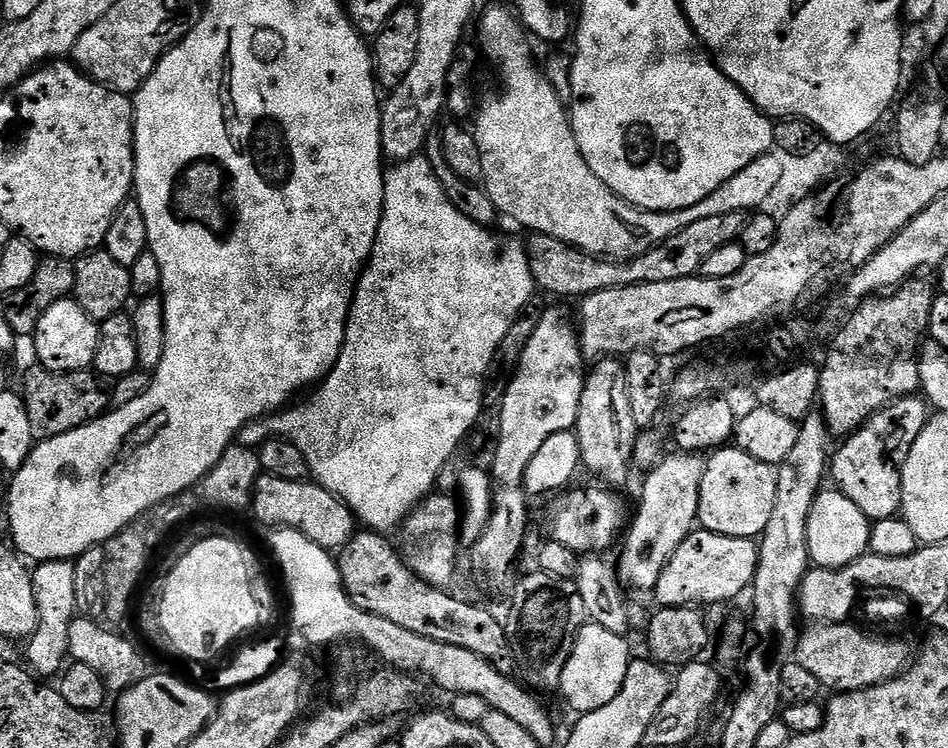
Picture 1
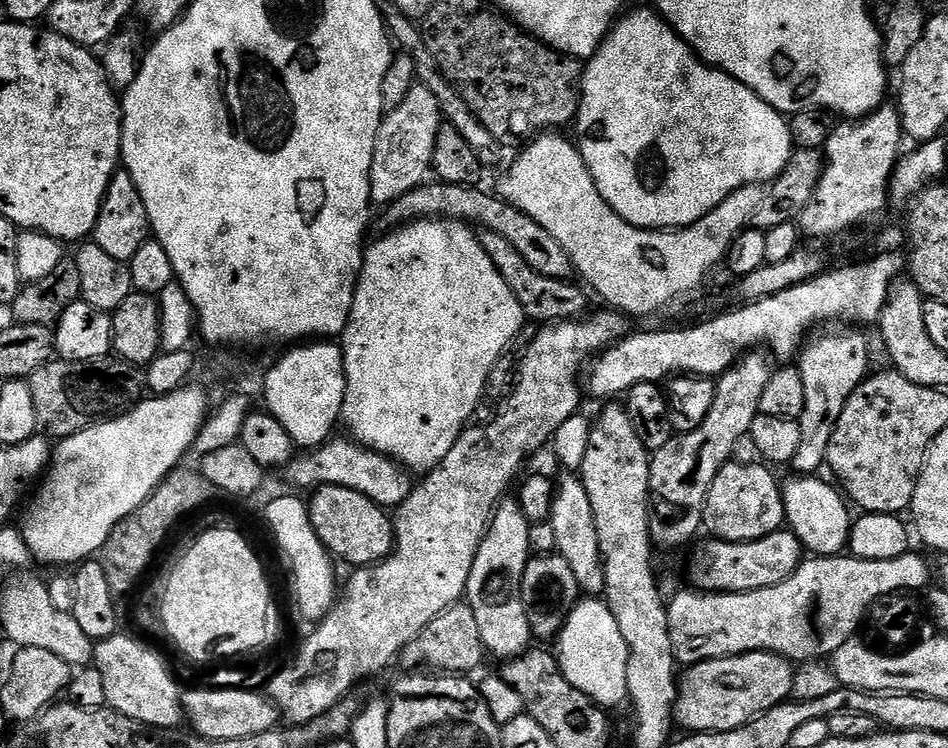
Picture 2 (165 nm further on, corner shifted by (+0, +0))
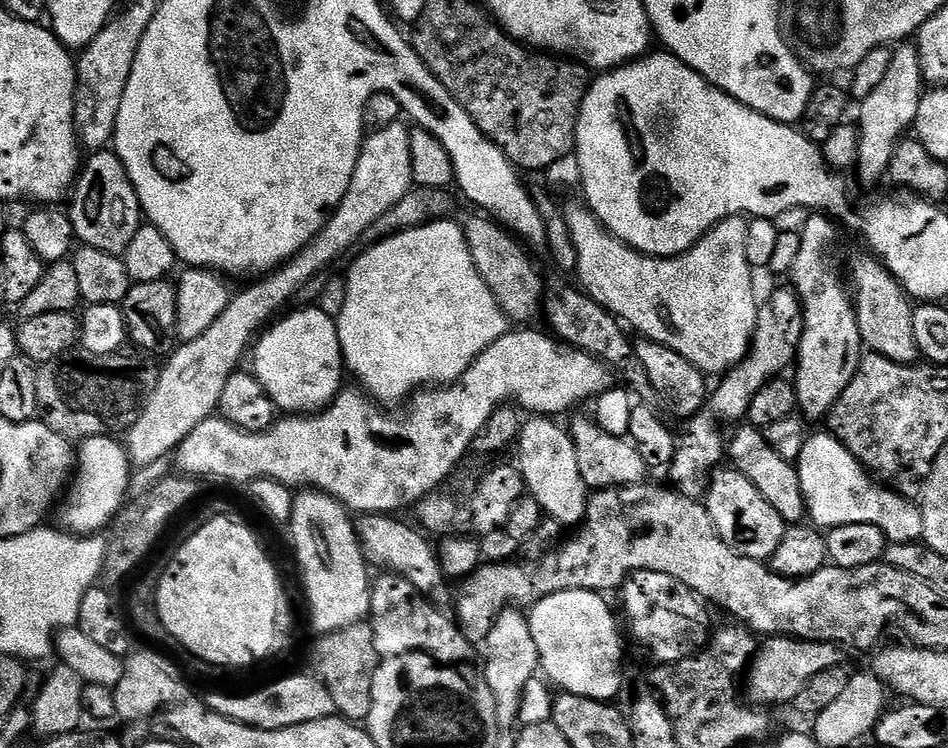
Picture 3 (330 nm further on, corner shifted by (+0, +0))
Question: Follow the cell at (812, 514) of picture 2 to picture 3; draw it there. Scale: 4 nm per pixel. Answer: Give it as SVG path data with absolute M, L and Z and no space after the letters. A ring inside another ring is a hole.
M740 426L726 444L726 456L730 461L731 467L737 472L746 474L746 478L750 478L750 482L754 482L754 486L758 486L762 498L766 498L766 502L770 502L770 506L774 506L774 510L778 510L778 514L789 525L799 525L805 519L806 509L804 506L804 495L800 489L800 479L796 473L796 465L791 460L782 458L782 454L774 454L774 450L770 450L770 442L766 442L763 431L751 426Z

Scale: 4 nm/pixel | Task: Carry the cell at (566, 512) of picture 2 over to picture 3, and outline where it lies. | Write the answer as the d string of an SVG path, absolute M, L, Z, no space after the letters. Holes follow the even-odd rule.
M529 417L521 425L514 445L514 462L523 476L527 493L538 502L545 515L559 527L576 528L584 521L590 490L578 467L571 433L556 423L551 417Z

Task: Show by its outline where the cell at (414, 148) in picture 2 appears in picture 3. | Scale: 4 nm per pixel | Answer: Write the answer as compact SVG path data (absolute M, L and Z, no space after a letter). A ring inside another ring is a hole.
M397 122L372 132L360 148L354 178L350 178L350 186L342 202L329 216L323 230L280 268L253 281L253 285L242 292L237 291L226 310L201 337L181 343L167 357L147 406L126 434L129 463L137 469L168 456L189 436L190 430L209 419L219 407L226 379L241 365L243 354L245 357L259 330L282 310L282 305L299 293L300 287L310 278L323 273L326 266L357 241L360 242L366 230L401 201L412 187L409 125Z

